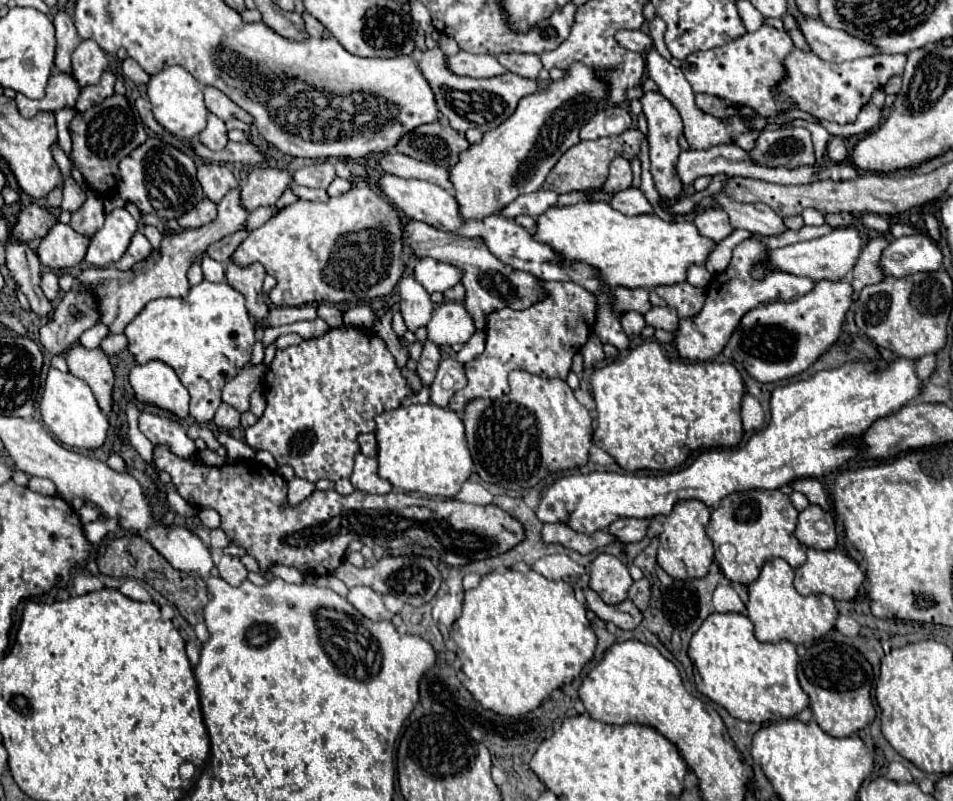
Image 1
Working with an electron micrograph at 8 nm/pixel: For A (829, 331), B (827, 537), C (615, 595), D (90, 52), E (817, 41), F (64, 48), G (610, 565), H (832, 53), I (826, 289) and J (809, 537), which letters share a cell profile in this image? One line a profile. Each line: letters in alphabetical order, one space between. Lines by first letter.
A I
B J
C G
D
E H
F

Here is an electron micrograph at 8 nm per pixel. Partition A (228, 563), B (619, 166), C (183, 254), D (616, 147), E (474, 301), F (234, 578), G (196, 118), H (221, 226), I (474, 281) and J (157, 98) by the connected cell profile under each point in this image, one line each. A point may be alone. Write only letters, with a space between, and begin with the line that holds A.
A F
B
C H
D
E I
G J

